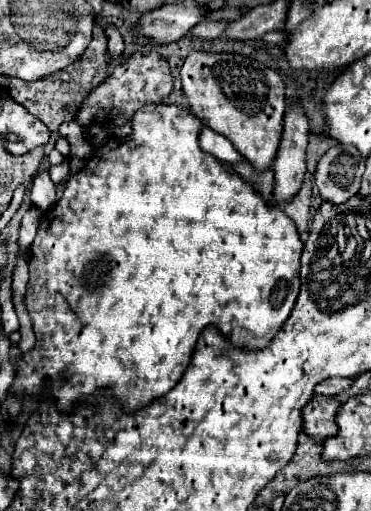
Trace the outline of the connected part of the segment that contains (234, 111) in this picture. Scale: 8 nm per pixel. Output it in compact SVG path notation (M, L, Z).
M189 51L181 67L181 83L189 111L205 127L227 137L253 169L267 171L271 167L285 115L285 87L277 71L237 53Z

